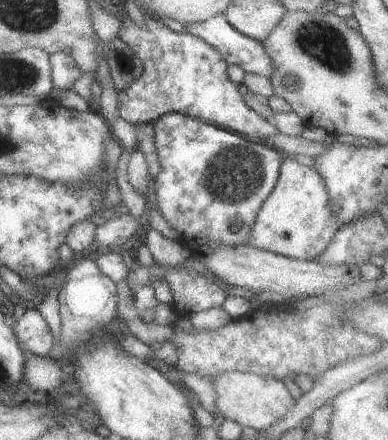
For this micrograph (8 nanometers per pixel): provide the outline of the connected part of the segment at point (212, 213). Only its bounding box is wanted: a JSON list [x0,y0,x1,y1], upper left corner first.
[150,113,285,249]

